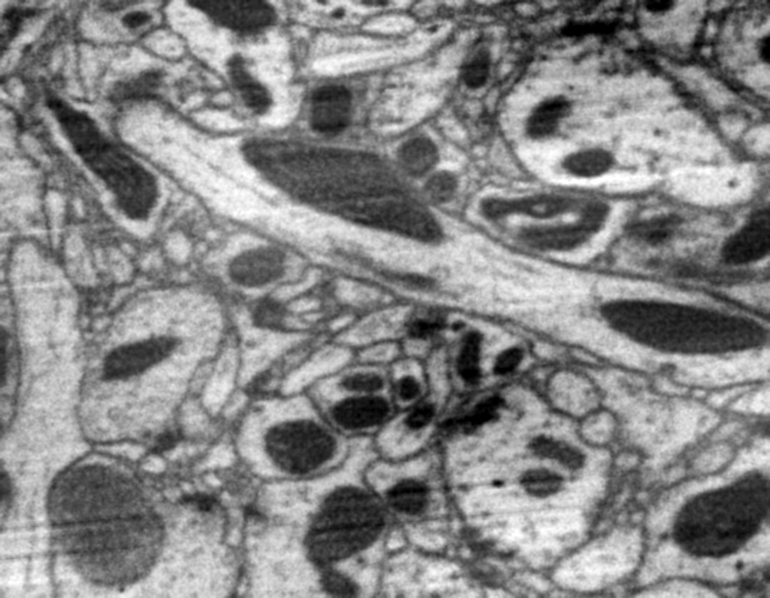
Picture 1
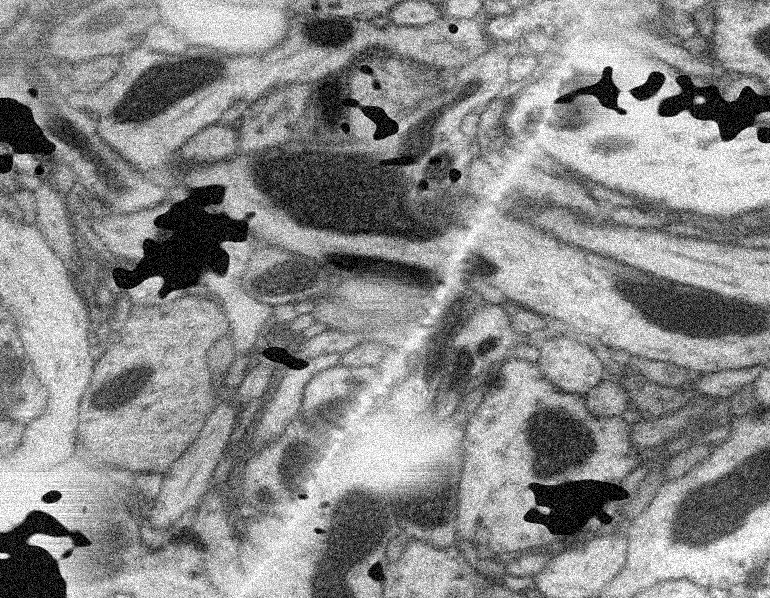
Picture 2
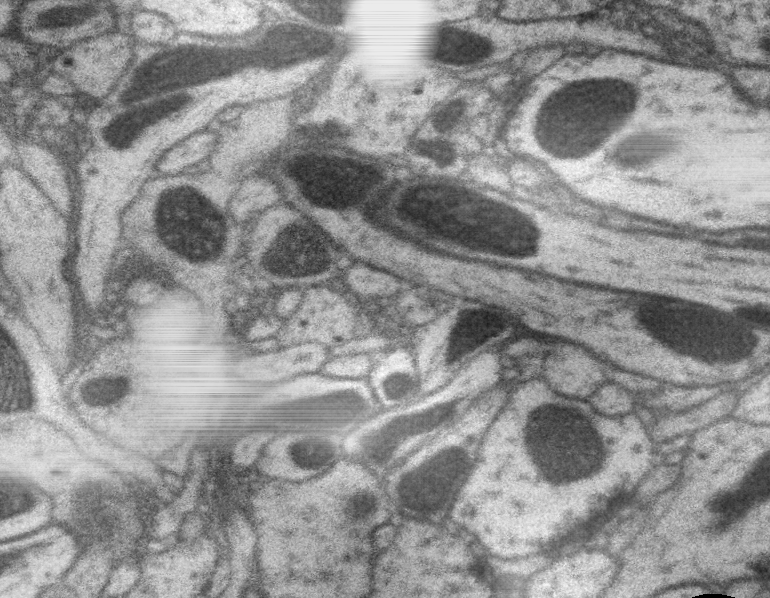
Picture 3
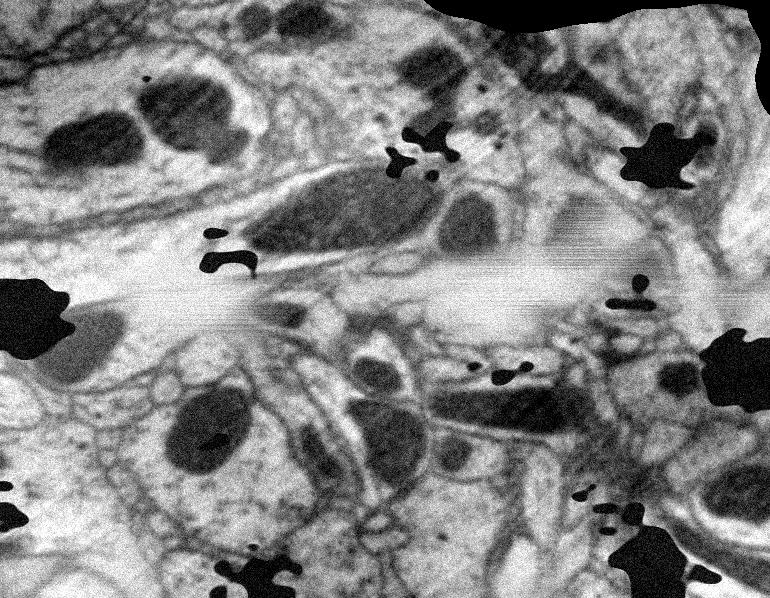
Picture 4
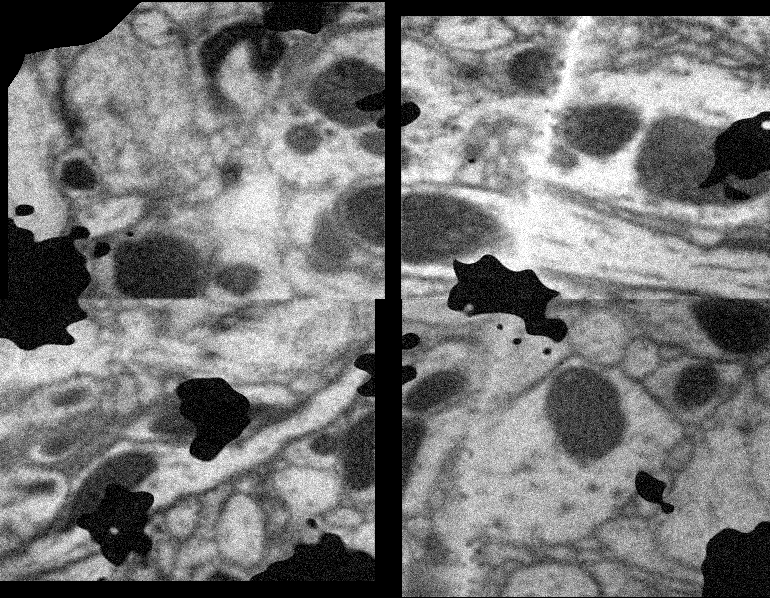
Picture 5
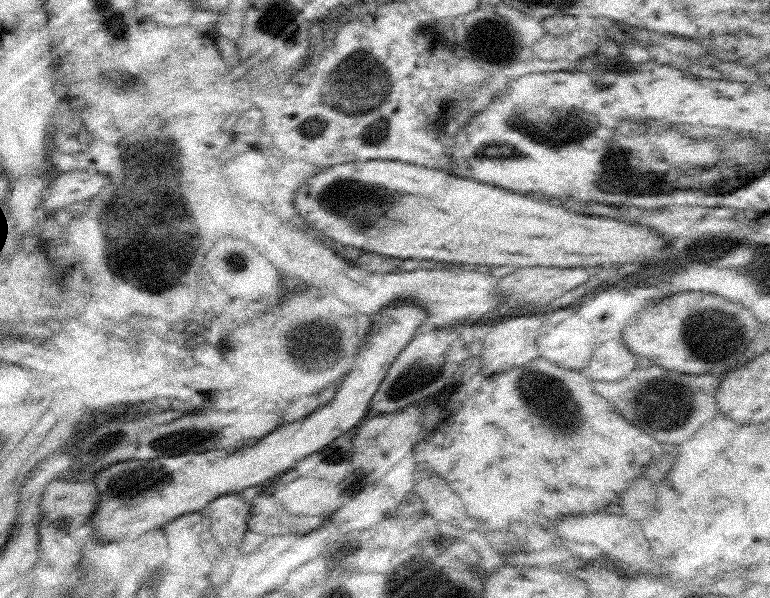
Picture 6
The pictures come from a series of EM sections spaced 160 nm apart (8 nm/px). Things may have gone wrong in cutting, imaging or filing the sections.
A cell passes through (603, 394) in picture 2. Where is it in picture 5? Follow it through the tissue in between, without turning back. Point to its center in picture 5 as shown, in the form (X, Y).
(642, 358)

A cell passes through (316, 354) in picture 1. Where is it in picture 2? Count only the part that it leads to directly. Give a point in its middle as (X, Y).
(285, 403)

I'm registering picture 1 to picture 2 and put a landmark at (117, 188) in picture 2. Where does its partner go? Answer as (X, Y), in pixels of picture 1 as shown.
(125, 176)

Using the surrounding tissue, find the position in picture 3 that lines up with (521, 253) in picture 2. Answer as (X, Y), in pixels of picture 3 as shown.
(528, 286)

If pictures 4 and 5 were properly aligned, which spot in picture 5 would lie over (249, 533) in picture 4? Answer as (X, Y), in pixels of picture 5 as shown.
(522, 530)

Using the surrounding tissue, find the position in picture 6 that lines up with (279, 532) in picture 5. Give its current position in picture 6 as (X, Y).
(267, 547)

